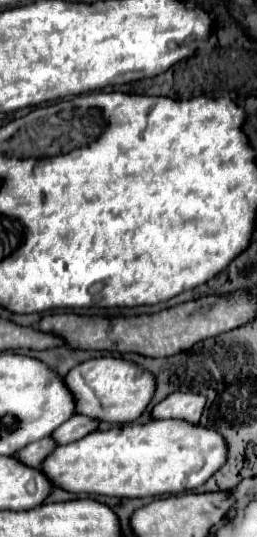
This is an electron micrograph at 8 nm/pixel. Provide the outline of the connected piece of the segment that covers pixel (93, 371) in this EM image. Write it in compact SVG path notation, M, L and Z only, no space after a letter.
M112 355L84 361L68 371L64 377L68 391L74 397L74 413L86 415L90 419L106 423L130 423L134 421L150 403L154 393L154 377L140 371L134 363L116 359Z

